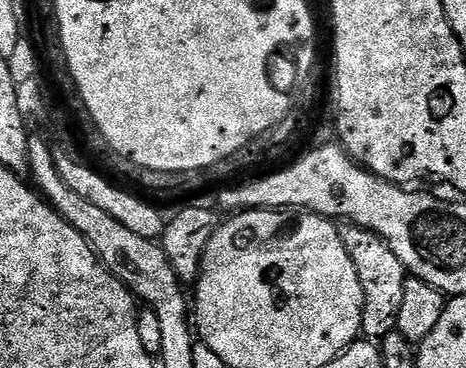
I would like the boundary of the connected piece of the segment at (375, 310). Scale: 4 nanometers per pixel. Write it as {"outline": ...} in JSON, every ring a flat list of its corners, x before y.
{"outline":[[343,222,338,227,340,241,356,265,356,277,360,277,360,289,364,289,361,334,370,341,380,341,388,333,398,330,400,304,404,301,404,285,408,278,406,266,388,249,388,245,376,233,355,223]]}

